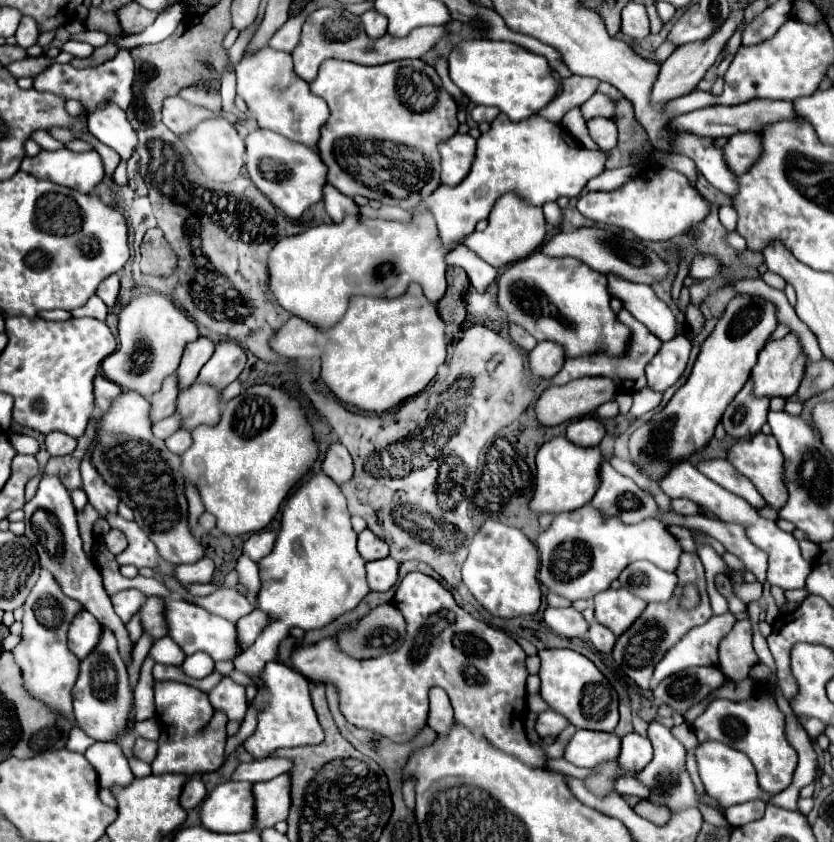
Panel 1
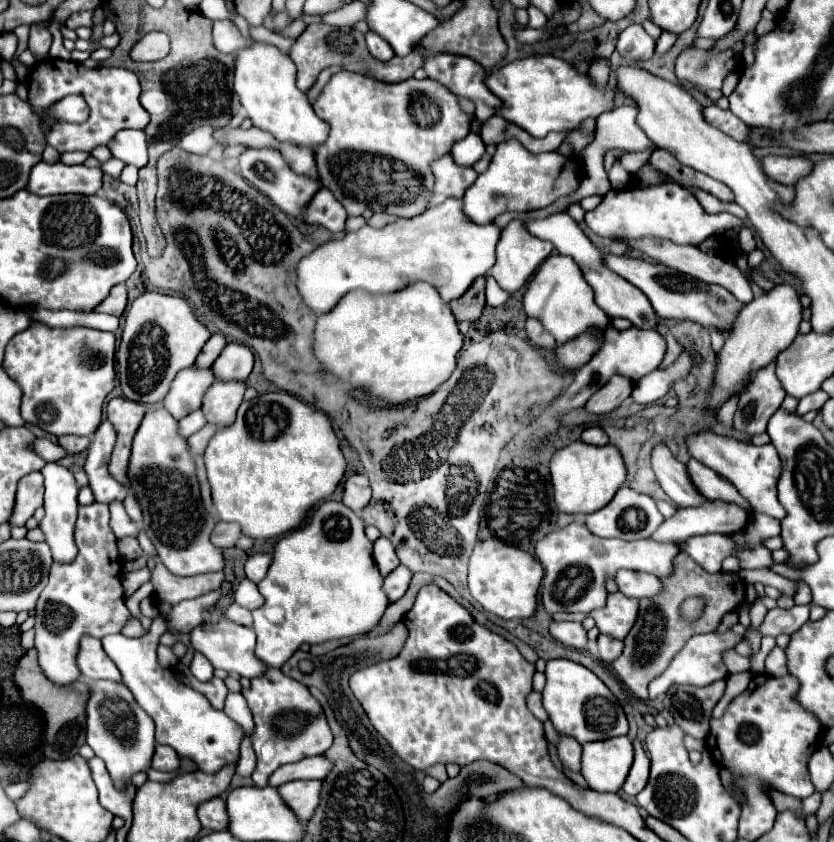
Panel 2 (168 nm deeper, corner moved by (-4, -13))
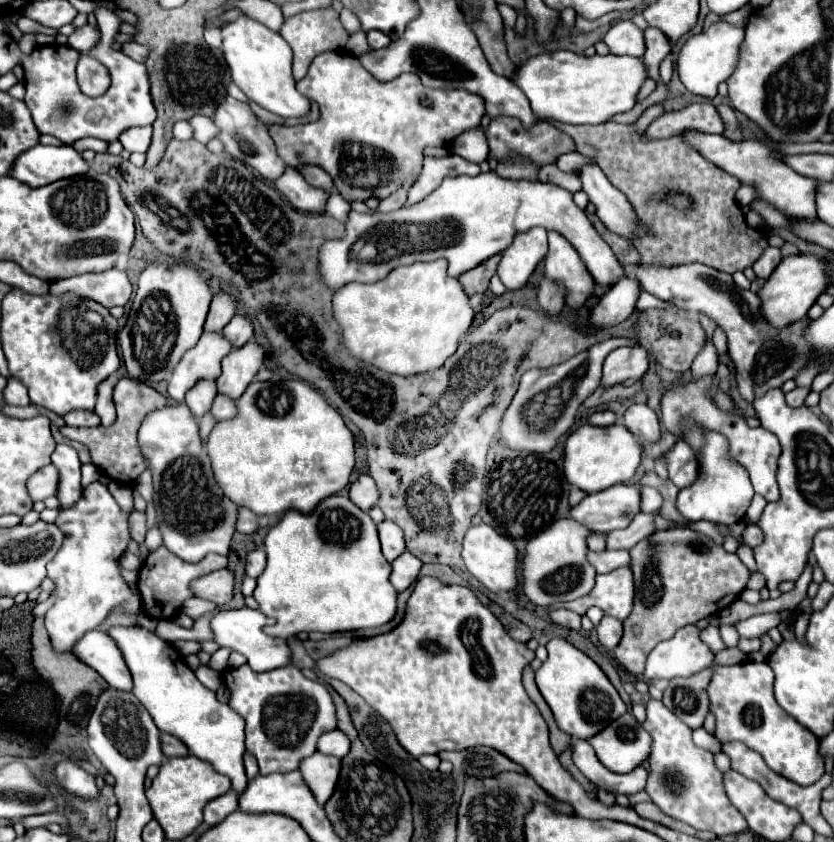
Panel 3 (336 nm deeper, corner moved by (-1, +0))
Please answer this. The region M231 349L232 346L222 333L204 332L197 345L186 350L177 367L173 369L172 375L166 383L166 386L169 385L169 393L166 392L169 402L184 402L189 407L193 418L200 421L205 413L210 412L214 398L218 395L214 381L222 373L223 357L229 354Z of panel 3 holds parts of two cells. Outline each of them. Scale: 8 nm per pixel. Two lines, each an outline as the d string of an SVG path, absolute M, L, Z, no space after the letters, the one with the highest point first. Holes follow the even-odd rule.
M204 332L197 345L190 348L190 350L186 350L177 367L173 369L172 375L166 383L166 386L169 385L169 393L166 392L169 402L184 402L187 392L197 383L203 380L217 380L222 373L223 357L229 354L231 349L232 346L226 341L222 333Z
M203 380L187 392L184 403L189 407L193 418L200 421L205 413L210 412L217 395L216 383L213 380Z

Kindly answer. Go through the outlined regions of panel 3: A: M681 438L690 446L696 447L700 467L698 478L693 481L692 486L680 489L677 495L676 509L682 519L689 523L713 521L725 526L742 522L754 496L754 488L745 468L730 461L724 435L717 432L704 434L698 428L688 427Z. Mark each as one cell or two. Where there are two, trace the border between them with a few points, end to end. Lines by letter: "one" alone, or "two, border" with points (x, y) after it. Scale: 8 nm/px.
A: one

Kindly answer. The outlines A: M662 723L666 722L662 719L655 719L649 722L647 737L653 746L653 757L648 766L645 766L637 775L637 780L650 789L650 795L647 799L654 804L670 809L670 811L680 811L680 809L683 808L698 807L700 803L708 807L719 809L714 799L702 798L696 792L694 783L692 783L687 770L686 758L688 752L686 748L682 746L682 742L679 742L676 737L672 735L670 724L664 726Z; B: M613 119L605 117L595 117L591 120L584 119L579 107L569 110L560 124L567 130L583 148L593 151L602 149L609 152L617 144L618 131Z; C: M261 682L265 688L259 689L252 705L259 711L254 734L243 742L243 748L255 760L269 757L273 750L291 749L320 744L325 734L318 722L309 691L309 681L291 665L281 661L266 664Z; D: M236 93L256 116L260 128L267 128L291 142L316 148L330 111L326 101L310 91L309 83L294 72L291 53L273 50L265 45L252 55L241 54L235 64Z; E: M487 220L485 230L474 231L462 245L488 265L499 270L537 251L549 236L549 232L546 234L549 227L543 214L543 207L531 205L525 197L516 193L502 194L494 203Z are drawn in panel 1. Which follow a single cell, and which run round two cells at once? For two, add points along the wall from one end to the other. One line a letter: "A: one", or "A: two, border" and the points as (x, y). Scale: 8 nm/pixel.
A: one
B: two, border (587, 121), (585, 126), (589, 138), (599, 148)
C: one
D: one
E: one

